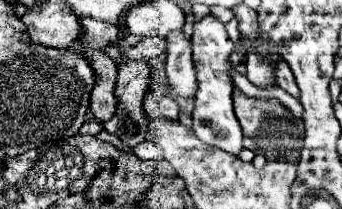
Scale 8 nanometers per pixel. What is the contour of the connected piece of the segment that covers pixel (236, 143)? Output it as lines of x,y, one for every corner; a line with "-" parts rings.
206,16
198,22
194,22
194,34
192,34
192,60
196,66
196,80
198,80
198,94
196,94
196,108
194,108
194,134
210,146
216,146
224,152
238,154
242,150
242,128
234,116
232,108
232,78
228,74
232,62
228,60
234,44
228,38
228,32
224,24
214,18

